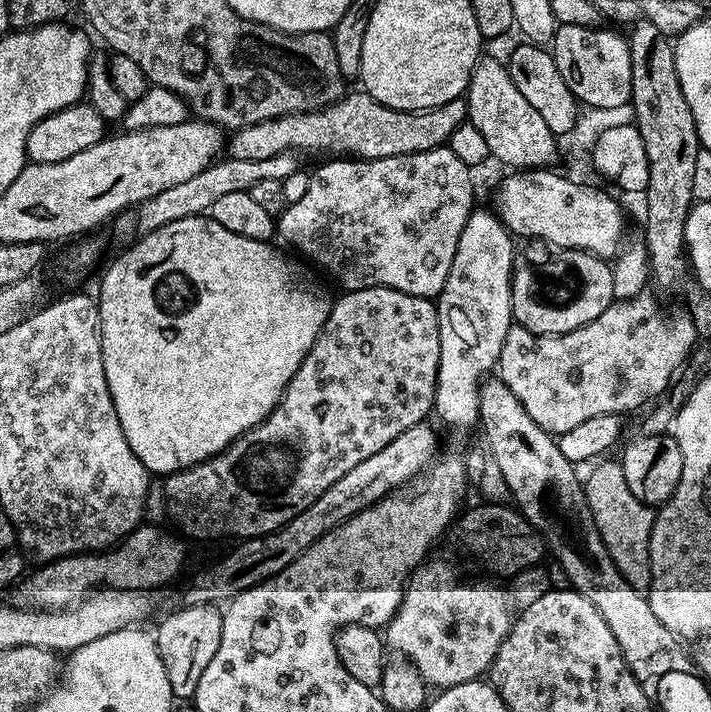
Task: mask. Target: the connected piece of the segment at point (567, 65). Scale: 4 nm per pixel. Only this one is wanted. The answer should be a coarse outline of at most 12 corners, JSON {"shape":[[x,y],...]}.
{"shape":[[561,24],[550,51],[581,105],[632,99],[632,50],[611,27]]}

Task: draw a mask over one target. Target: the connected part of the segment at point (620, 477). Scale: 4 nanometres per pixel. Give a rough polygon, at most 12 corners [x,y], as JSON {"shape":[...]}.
{"shape":[[615,459],[584,493],[618,570],[652,583],[653,509],[638,502]]}

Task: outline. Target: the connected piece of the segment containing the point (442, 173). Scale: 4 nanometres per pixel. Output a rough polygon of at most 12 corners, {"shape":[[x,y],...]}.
{"shape":[[447,146],[328,158],[278,236],[341,289],[439,297],[472,205]]}

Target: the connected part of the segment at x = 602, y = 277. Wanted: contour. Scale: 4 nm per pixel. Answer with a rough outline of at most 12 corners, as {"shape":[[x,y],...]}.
{"shape":[[529,239],[512,261],[512,318],[578,330],[614,302],[607,259]]}

